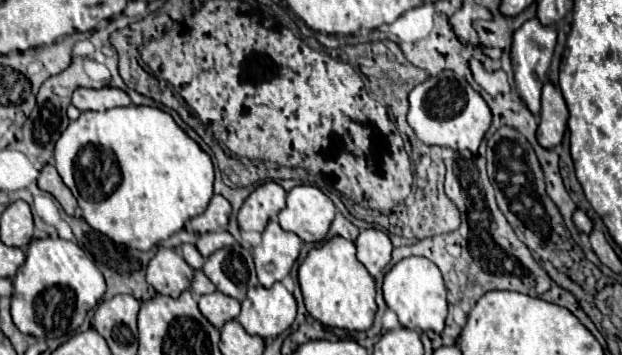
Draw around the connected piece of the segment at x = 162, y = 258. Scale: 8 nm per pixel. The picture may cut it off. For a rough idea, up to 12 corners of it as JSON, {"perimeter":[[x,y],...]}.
{"perimeter":[[158,246],[146,282],[178,298],[192,284],[192,268],[176,250]]}

